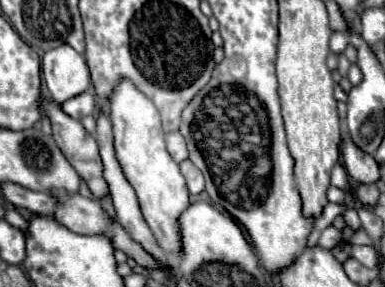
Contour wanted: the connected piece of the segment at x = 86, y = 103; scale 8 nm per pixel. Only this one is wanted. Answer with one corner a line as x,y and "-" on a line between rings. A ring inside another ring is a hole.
83,92
83,94
79,94
75,98
69,98
67,102
63,102
61,108
71,118
81,120
81,118
85,118
85,116
89,116
89,114
95,112
95,96
93,96
93,92

